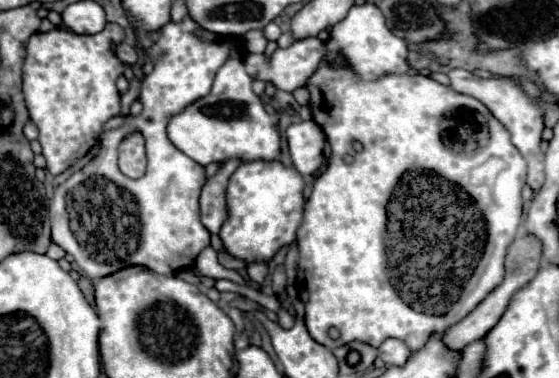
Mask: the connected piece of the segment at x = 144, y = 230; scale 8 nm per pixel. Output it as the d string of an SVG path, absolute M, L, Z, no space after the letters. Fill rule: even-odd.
M185 17L181 23L167 23L161 29L159 41L151 49L147 49L149 59L155 61L155 71L149 73L141 83L143 113L139 117L127 115L125 125L121 125L119 129L105 131L101 135L101 147L95 159L91 159L81 171L73 173L65 183L61 183L55 189L55 195L49 205L53 241L61 245L69 255L73 255L75 263L85 271L89 279L111 275L129 265L141 265L161 275L175 275L183 267L195 265L195 259L201 253L201 249L209 245L209 231L199 221L199 193L205 185L203 167L171 145L165 127L171 115L179 113L181 109L185 109L187 105L205 97L211 91L215 73L225 63L233 47L239 47L243 55L245 49L239 45L239 41L229 39L217 39L213 43L201 41L195 35L197 29L199 25L193 23L189 17ZM135 131L141 131L147 149L147 173L141 179L129 179L117 169L119 145Z

